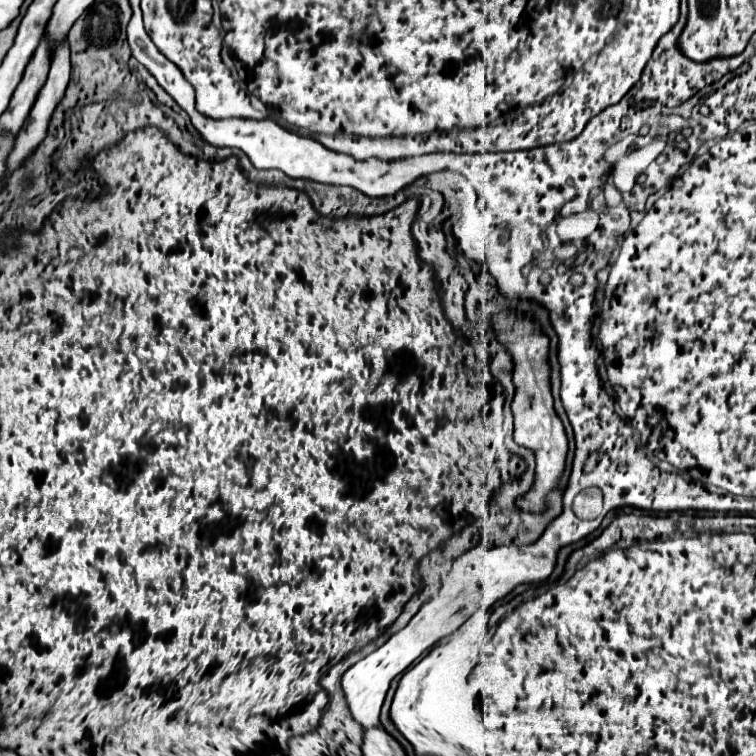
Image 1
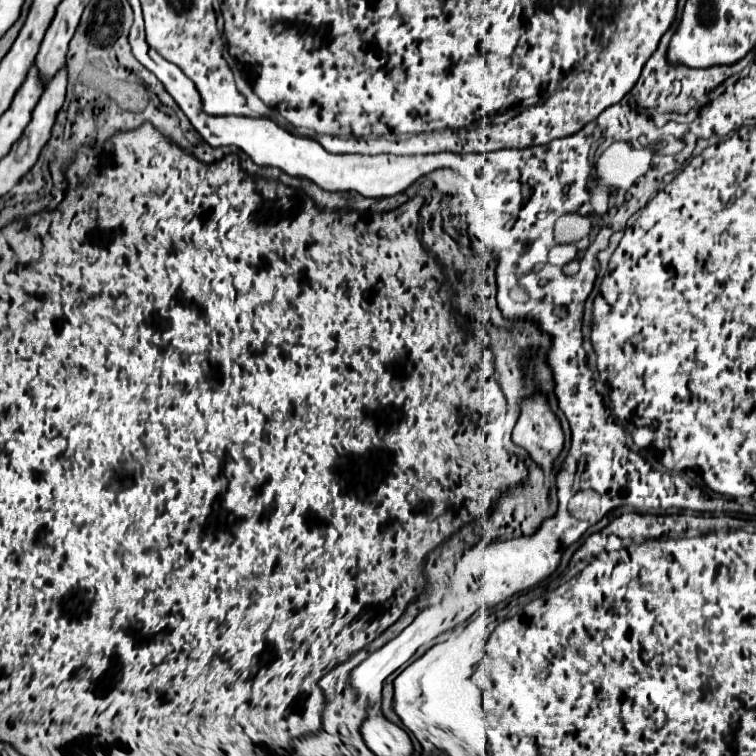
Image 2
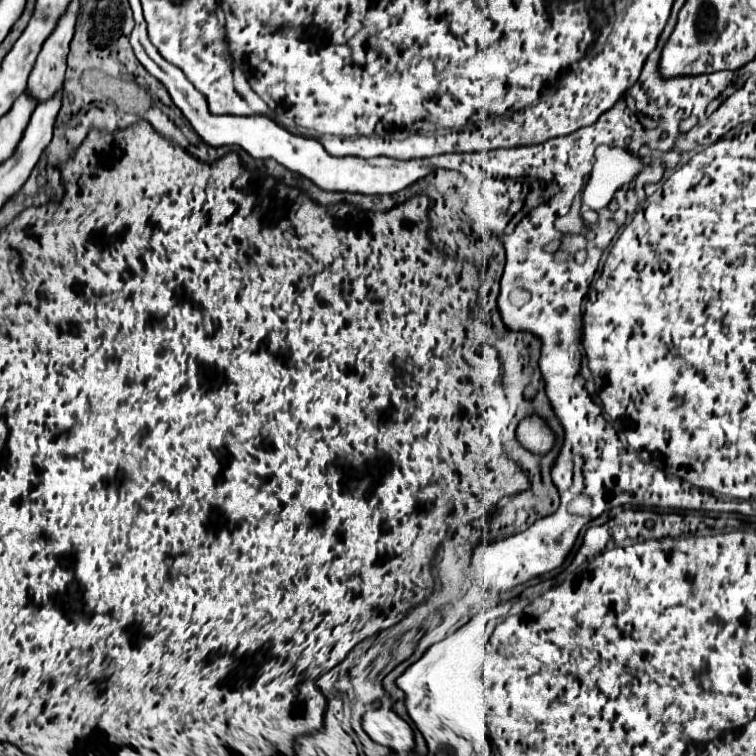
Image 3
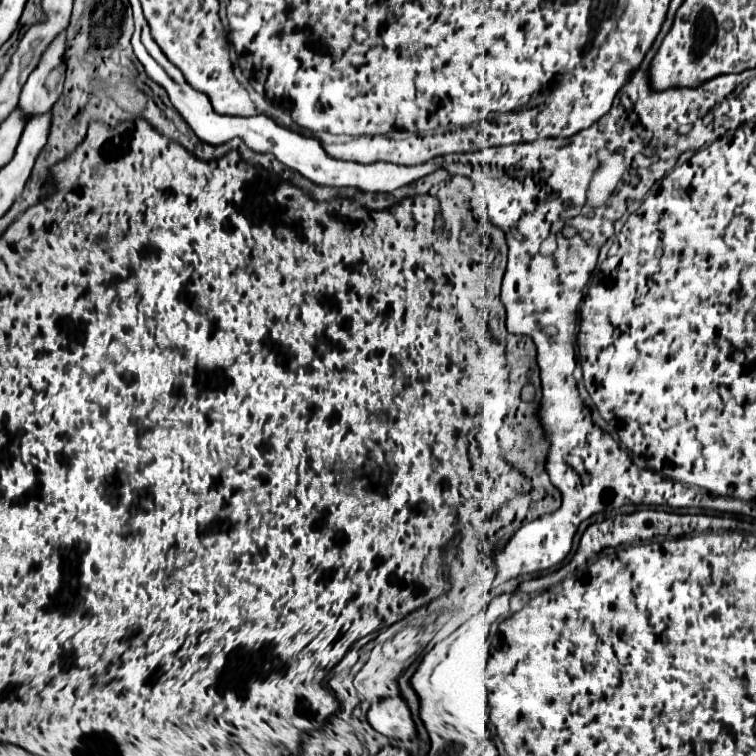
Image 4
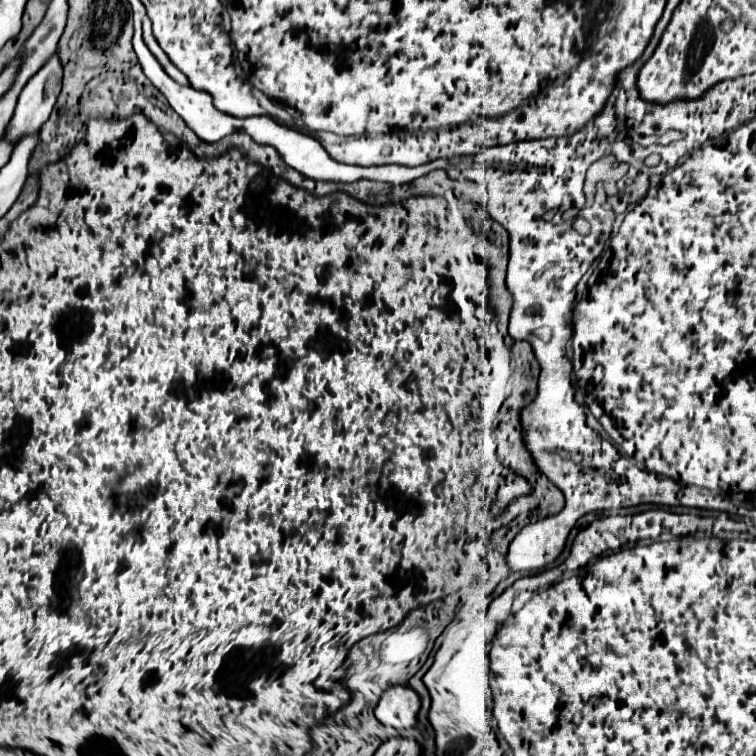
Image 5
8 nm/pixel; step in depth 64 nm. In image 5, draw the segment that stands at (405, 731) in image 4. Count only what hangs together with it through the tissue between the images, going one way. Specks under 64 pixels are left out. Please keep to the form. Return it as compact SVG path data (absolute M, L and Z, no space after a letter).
M392 686L382 694L378 706L374 708L374 716L380 724L402 732L416 724L418 708L420 700L408 686Z

